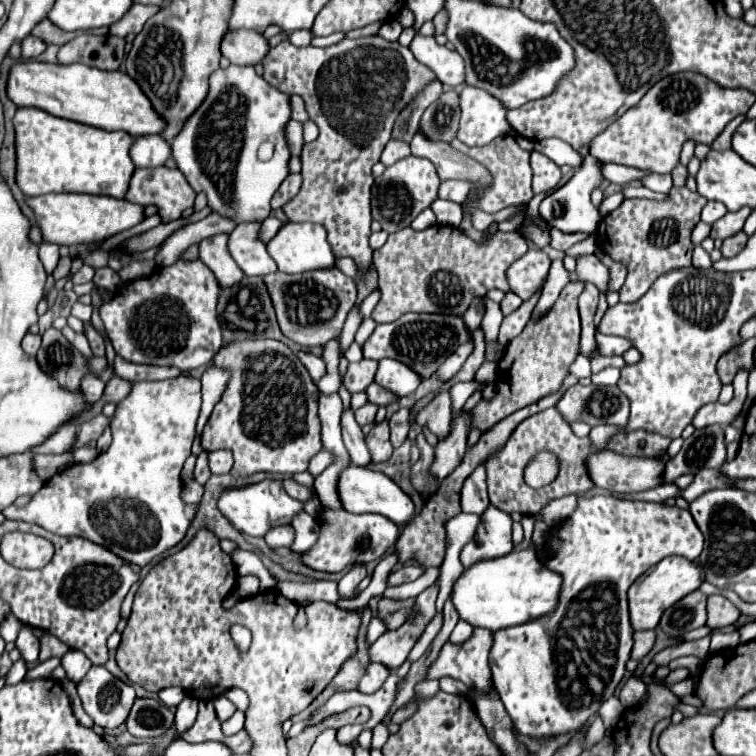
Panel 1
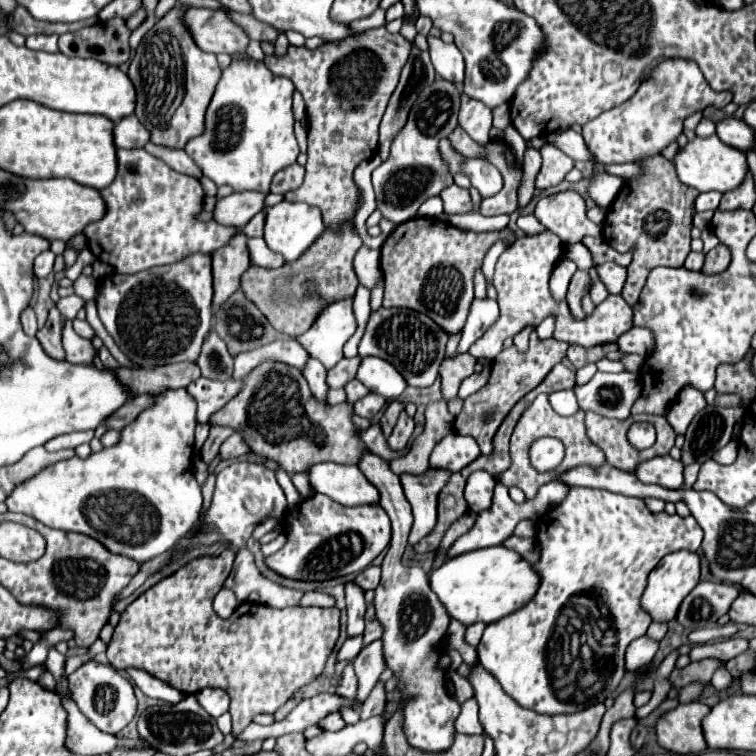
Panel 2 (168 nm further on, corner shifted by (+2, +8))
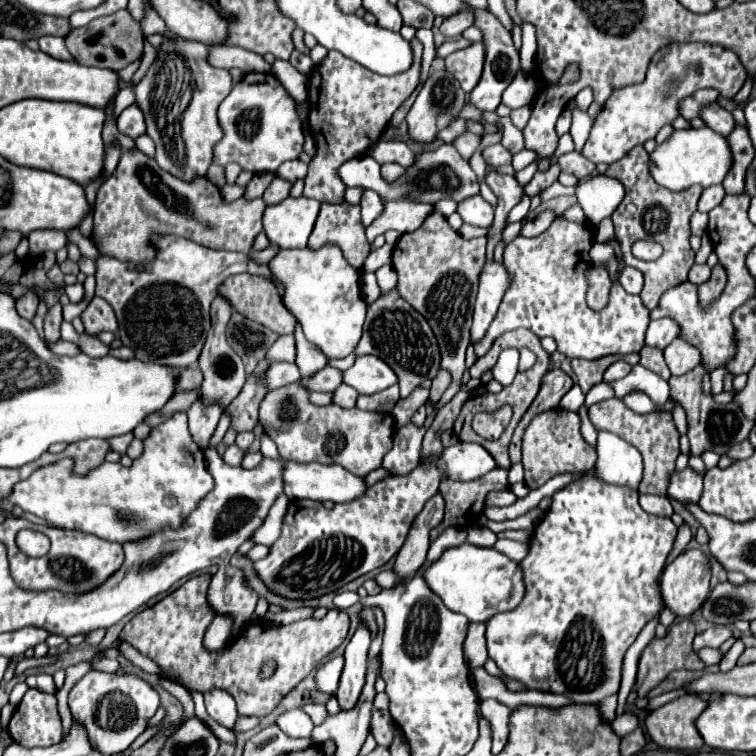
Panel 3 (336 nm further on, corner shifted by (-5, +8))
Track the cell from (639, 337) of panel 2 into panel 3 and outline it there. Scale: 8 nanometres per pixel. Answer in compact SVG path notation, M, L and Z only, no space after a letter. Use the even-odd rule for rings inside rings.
M660 318L650 322L646 332L646 346L654 346L664 350L672 340L680 338L680 326L672 318Z

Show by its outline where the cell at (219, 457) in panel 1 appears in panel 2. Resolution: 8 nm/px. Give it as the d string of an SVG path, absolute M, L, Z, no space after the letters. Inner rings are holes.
M233 434L233 436L229 436L229 440L225 440L223 444L221 444L221 448L219 448L219 456L221 456L221 460L231 460L231 458L239 458L239 456L243 456L243 454L247 454L249 452L249 446L245 444L245 440L243 440L243 436L241 434Z

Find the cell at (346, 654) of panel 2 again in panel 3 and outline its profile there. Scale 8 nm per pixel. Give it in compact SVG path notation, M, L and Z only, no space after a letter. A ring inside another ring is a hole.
M336 658L324 662L316 672L316 688L324 694L334 694L338 688L342 668L336 668Z

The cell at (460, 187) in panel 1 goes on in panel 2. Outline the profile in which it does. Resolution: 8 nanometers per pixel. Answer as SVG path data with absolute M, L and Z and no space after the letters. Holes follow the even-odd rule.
M451 184L449 188L441 190L441 200L445 204L445 212L447 214L455 214L455 212L469 212L471 210L471 198L469 198L469 190Z

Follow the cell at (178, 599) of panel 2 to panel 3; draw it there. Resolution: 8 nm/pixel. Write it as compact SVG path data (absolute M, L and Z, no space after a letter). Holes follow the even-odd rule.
M194 576L178 590L148 610L138 612L120 632L118 640L126 640L142 654L156 660L168 674L178 676L186 688L206 692L212 688L226 688L238 704L240 716L266 716L280 700L304 680L332 650L336 650L348 634L348 614L342 610L328 610L322 620L306 618L278 630L264 630L262 624L250 624L224 650L206 652L202 646L204 632L214 620L206 602L210 576ZM266 660L276 660L278 670L272 678L262 680L260 668Z

